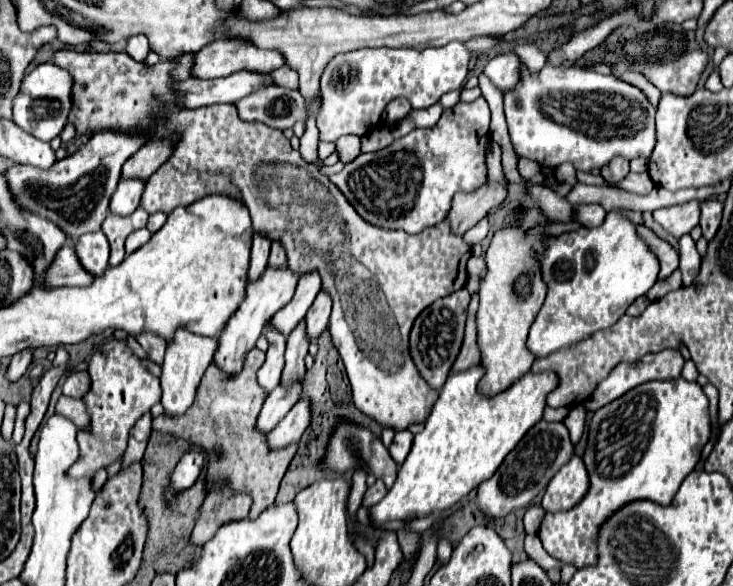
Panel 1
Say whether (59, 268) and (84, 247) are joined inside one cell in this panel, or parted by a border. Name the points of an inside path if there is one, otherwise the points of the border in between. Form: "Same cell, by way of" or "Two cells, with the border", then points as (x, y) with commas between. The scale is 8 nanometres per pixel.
Two cells, with the border (67, 241), (72, 243), (73, 251), (76, 253), (77, 259), (80, 261), (80, 266), (84, 268), (85, 273), (88, 273), (89, 275), (95, 277)

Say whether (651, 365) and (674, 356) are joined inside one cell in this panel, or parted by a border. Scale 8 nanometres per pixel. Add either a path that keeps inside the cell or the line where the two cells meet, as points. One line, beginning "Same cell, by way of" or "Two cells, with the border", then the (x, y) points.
Same cell, by way of (662, 358)

